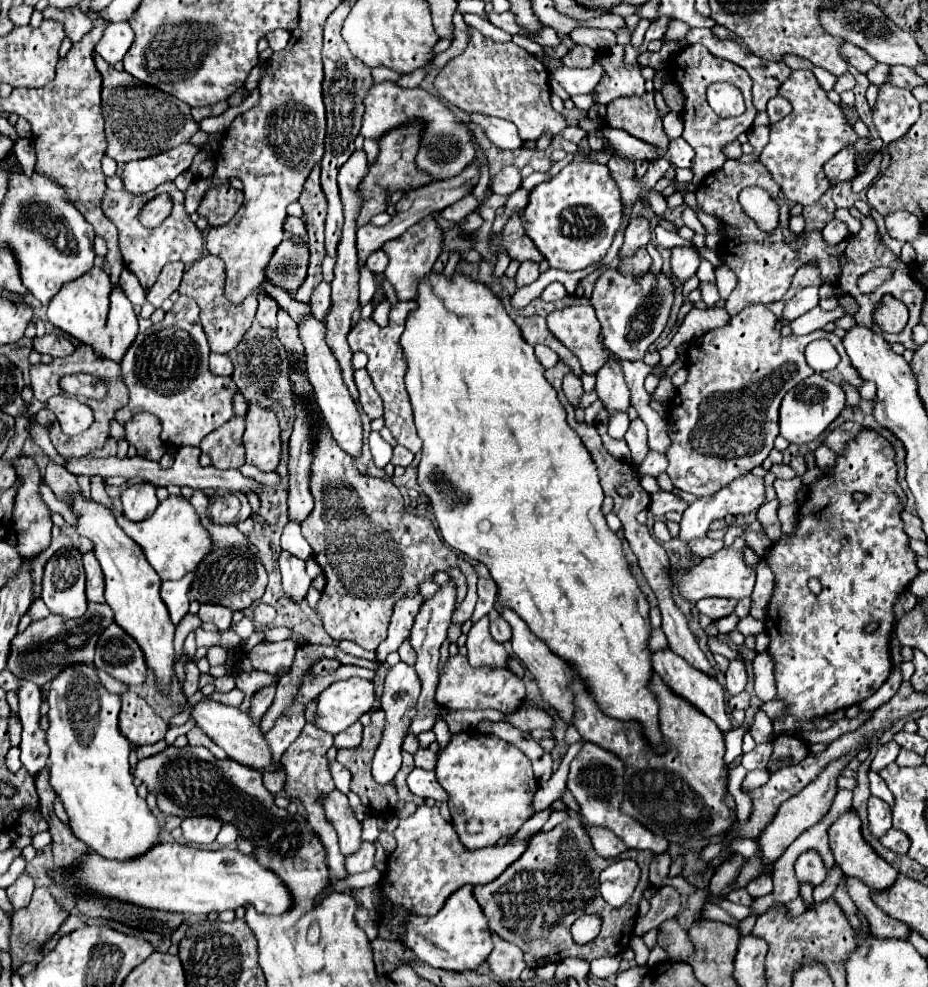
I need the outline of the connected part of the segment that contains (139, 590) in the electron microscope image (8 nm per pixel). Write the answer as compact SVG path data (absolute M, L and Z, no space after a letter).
M83 492L73 494L67 502L71 504L71 510L77 516L77 534L89 538L95 544L93 552L105 574L105 602L113 608L115 622L139 642L141 650L145 652L147 666L155 672L159 686L165 688L173 676L175 624L169 620L169 612L159 596L161 578L157 576L157 572L153 572L153 568L149 568L149 562L145 560L141 546L121 530L113 512L107 506L97 504L91 498L85 498Z

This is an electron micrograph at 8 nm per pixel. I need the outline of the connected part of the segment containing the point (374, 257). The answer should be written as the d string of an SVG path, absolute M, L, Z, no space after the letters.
M377 250L367 258L367 268L371 272L383 272L385 266L387 266L387 256L385 256L383 250Z

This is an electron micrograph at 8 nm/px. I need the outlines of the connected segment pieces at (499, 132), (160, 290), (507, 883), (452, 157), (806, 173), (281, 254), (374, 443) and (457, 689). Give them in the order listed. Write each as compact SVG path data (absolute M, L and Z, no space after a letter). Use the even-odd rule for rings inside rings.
M471 112L471 114L467 114L467 116L469 116L469 120L471 120L473 124L477 124L477 126L483 128L485 136L487 136L497 148L501 148L501 150L517 150L517 148L523 146L521 138L517 136L517 128L515 128L511 122L499 120L499 118L493 118L493 116L485 116L485 114L481 114L481 112L477 112L477 114Z
M171 262L167 264L157 282L147 290L147 300L155 306L155 308L161 308L163 300L169 298L181 284L181 276L183 276L183 264L181 262Z
M569 816L565 822L561 822L559 826L555 826L549 832L537 832L527 840L527 848L521 854L519 860L515 860L499 878L495 878L489 884L483 886L475 886L475 898L479 902L479 906L483 908L487 920L489 920L489 928L491 932L499 934L503 940L517 944L523 954L525 954L525 964L529 968L537 968L541 964L547 962L559 962L561 958L569 956L569 958L583 958L587 962L591 962L593 958L603 958L603 956L617 956L621 952L625 952L629 948L629 940L633 936L633 926L637 922L637 914L639 914L639 902L643 900L643 892L645 888L649 888L649 864L655 860L655 852L649 850L627 850L621 854L623 858L631 858L641 866L641 882L639 882L639 890L633 892L633 896L629 898L629 902L621 908L611 908L609 904L605 904L605 900L599 894L599 876L597 872L601 868L591 868L591 858L601 858L595 848L591 838L587 836L585 826L579 822L579 816ZM583 914L599 914L603 918L603 928L599 932L599 936L595 938L595 942L589 942L585 946L579 946L573 942L571 938L571 924L583 916Z
M381 82L369 88L369 96L365 96L365 116L363 116L361 134L365 138L379 140L385 132L399 126L401 122L407 122L413 116L419 116L427 122L423 130L423 140L421 140L421 152L417 154L419 168L423 168L437 180L445 180L461 174L463 168L469 162L473 162L475 150L473 150L467 128L441 100L437 100L433 94L421 88L401 88L395 82Z
M793 70L785 84L781 84L779 96L787 98L793 110L777 124L771 124L771 140L763 148L759 162L767 166L773 180L781 186L785 198L809 206L829 188L829 180L823 174L823 164L845 144L855 142L857 134L853 128L849 128L841 108L827 98L811 70Z
M287 238L277 246L275 256L265 270L265 276L277 286L283 286L285 290L295 292L305 280L307 262L309 262L307 238L303 238L299 244Z
M371 432L369 436L369 444L371 444L371 454L373 454L373 462L377 468L385 468L391 460L391 444L387 444L379 432Z
M459 654L447 660L439 678L439 686L437 686L437 702L443 708L451 708L451 710L495 708L505 714L511 714L519 710L523 698L525 698L525 686L521 678L517 678L515 674L503 668L473 668L467 662L467 658Z

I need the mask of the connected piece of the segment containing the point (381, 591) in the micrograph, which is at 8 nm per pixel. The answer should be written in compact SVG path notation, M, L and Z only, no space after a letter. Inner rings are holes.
M325 426L317 436L309 484L315 508L301 526L305 540L313 548L313 558L321 566L327 580L317 614L321 616L321 622L331 638L351 640L365 650L375 650L387 638L395 602L405 596L417 596L423 582L433 580L437 572L447 572L449 568L459 568L469 584L465 600L453 612L453 622L463 624L471 618L477 588L475 568L437 536L429 518L405 508L403 496L393 482L359 474L351 462L351 456L339 448ZM375 516L381 520L375 522ZM371 568L381 572L369 572ZM371 588L373 604L369 606L365 604L369 602L369 592L365 590Z

